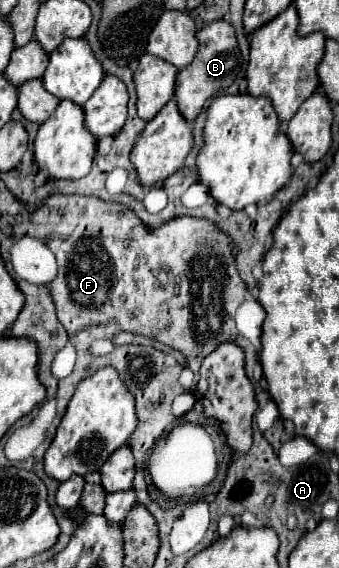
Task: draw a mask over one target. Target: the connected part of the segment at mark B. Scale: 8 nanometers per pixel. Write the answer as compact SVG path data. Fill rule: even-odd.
M220 19L220 21L208 23L206 27L202 27L196 33L196 39L198 39L196 57L192 59L192 63L188 67L178 71L176 85L174 85L174 97L176 97L178 109L188 123L192 123L198 117L204 103L214 93L218 93L218 91L222 91L234 83L238 69L242 65L242 55L238 53L238 43L234 37L234 27L228 21Z

